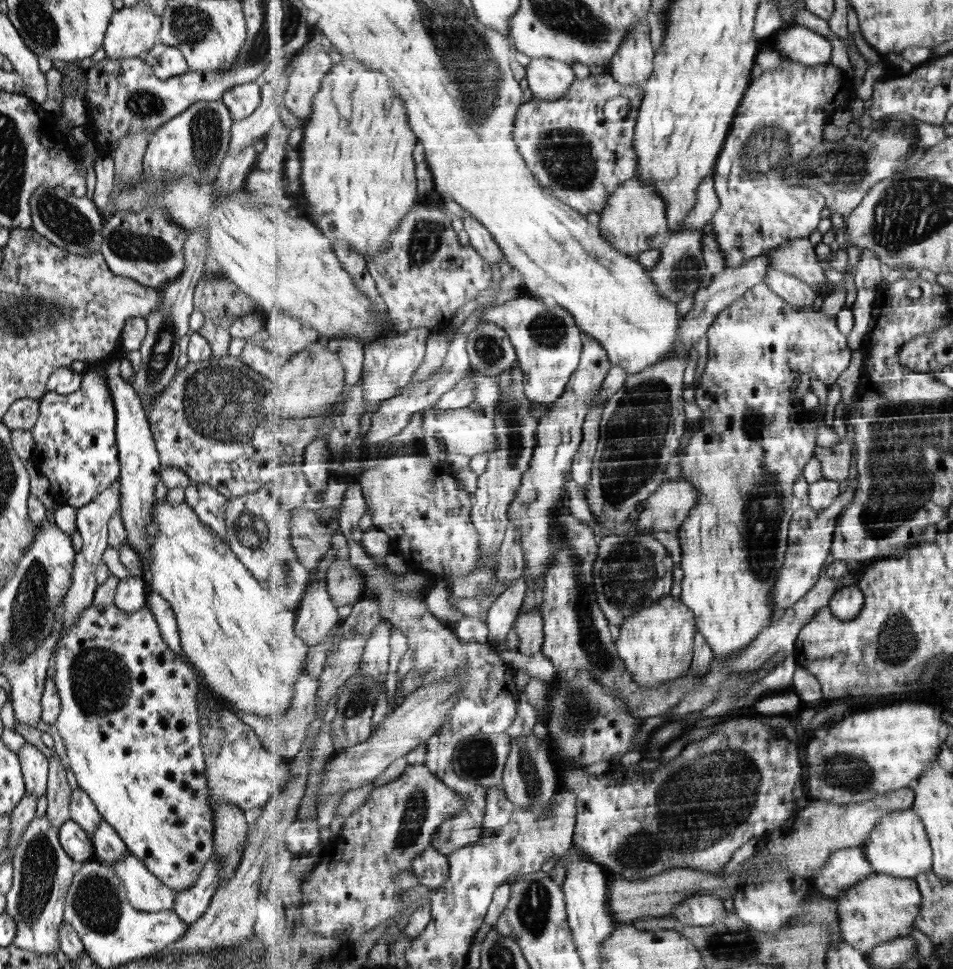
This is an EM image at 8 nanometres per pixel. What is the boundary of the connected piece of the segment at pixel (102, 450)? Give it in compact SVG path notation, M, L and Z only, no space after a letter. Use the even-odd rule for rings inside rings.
M90 365L81 373L78 388L67 394L47 391L38 400L38 417L31 428L34 445L33 459L36 459L37 472L47 478L50 498L54 504L68 504L73 508L86 505L96 494L105 490L111 481L118 478L119 465L115 440L115 413L111 397L105 384L104 367Z

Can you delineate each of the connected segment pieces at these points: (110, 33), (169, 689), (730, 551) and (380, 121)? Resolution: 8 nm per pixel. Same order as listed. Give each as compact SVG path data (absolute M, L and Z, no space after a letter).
M137 2L135 7L115 9L102 38L104 57L111 59L142 57L158 42L159 29L160 17L149 10L144 2Z
M90 604L79 613L73 627L69 627L69 631L57 642L51 662L53 666L52 680L59 696L60 707L54 724L62 738L69 770L73 773L77 786L91 799L100 818L115 830L116 835L125 845L127 853L140 860L145 868L167 888L174 892L175 890L185 890L195 882L199 871L214 852L213 811L206 802L206 780L203 775L205 763L203 763L203 753L199 744L199 727L197 726L196 710L198 689L201 684L197 673L187 663L179 660L177 655L173 654L165 645L153 615L145 605L135 612L124 612L113 604L105 609L96 608Z
M765 282L753 286L751 290L745 292L739 300L736 300L731 306L725 307L709 327L708 333L708 358L704 371L699 380L699 387L695 392L695 402L703 412L703 417L699 418L698 423L692 423L690 428L690 437L688 445L683 449L683 454L679 455L681 471L678 479L687 479L691 481L700 492L700 501L691 511L687 520L680 526L680 536L682 544L682 572L681 581L682 600L695 614L699 633L707 639L713 653L717 659L731 659L745 651L759 635L763 634L766 628L769 628L778 615L774 614L774 602L772 601L772 592L777 585L780 571L786 564L786 550L790 536L790 522L793 516L793 495L794 486L800 478L806 464L816 456L817 432L819 432L819 422L824 425L822 420L825 414L824 405L818 412L817 407L812 410L804 409L801 400L791 396L791 386L795 379L803 373L814 372L818 379L827 386L838 382L841 373L850 365L854 350L847 346L847 335L837 326L837 315L835 317L819 313L811 307L800 308L788 303L781 295L775 294Z
M342 56L343 59L339 63L335 63L334 67L326 74L326 77L324 78L321 90L317 93L317 96L314 100L314 111L312 112L312 115L303 123L304 126L304 140L301 144L301 149L295 154L294 156L294 190L295 194L304 194L304 196L301 196L303 198L295 198L295 199L304 199L304 200L295 200L295 204L300 212L302 212L304 215L306 215L313 224L315 224L317 227L319 227L323 234L327 235L327 238L330 238L331 241L333 240L348 240L348 243L356 250L359 254L362 254L363 256L379 256L388 248L388 244L390 242L390 236L398 230L405 221L405 218L407 218L407 215L411 214L411 210L418 207L418 202L420 201L419 196L419 186L418 186L418 179L416 174L416 165L415 165L415 146L417 146L417 136L415 136L415 131L411 128L411 125L409 124L409 119L407 118L407 109L405 108L404 102L402 101L402 98L398 97L398 94L393 90L392 82L390 82L390 78L383 74L382 72L379 72L378 70L371 70L370 68L367 68L362 62L359 62L356 58L353 58L352 56Z

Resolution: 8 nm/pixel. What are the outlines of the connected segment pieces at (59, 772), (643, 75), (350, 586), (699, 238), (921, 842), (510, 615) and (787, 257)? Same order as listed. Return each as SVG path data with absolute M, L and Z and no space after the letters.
M54 749L51 758L48 760L48 772L46 779L44 817L47 822L55 828L60 827L66 820L69 820L68 804L70 801L71 789L65 781L65 769L58 760Z
M638 22L630 28L609 67L615 80L625 86L644 86L650 80L654 73L654 53L646 22Z
M331 560L327 569L328 591L337 606L354 605L362 596L366 588L359 570L348 560Z
M687 229L678 233L672 233L670 239L662 249L662 257L657 266L651 268L649 274L659 288L659 292L667 298L671 298L676 304L680 295L695 293L700 287L701 277L708 272L708 266L703 252L704 233L695 229Z
M915 809L899 810L884 816L871 834L864 852L876 872L897 878L916 879L920 874L934 870L934 848L926 826Z
M521 577L513 586L501 593L501 596L492 603L488 611L488 628L490 640L503 642L507 634L512 632L513 622L519 618L521 604L527 596L526 580Z
M798 238L778 248L772 248L766 254L770 256L773 269L781 270L809 285L815 293L827 296L832 286L821 268L819 258L815 254L815 245L807 238Z

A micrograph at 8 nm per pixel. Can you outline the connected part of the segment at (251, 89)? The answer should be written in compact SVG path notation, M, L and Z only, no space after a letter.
M255 82L236 84L222 92L220 100L229 111L232 121L249 116L260 101L260 88Z

